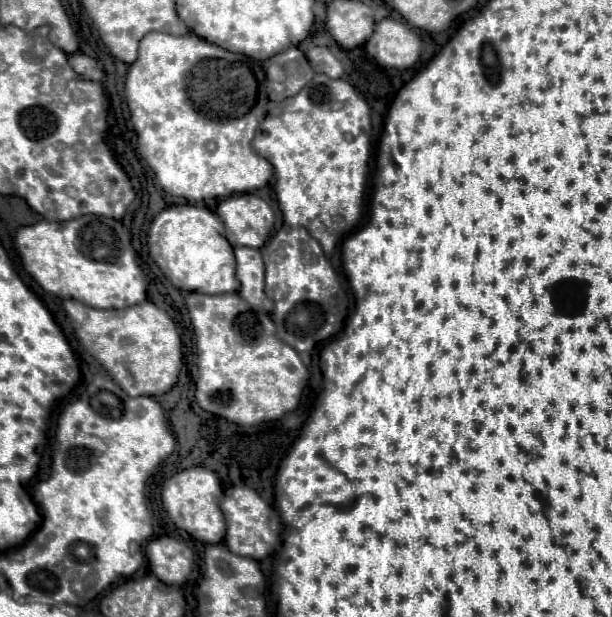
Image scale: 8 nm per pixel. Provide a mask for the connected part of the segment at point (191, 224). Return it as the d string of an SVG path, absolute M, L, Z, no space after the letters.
M172 205L154 217L148 229L148 251L176 289L206 295L232 293L238 291L240 283L236 279L232 247L222 233L222 221L210 209L196 205Z

